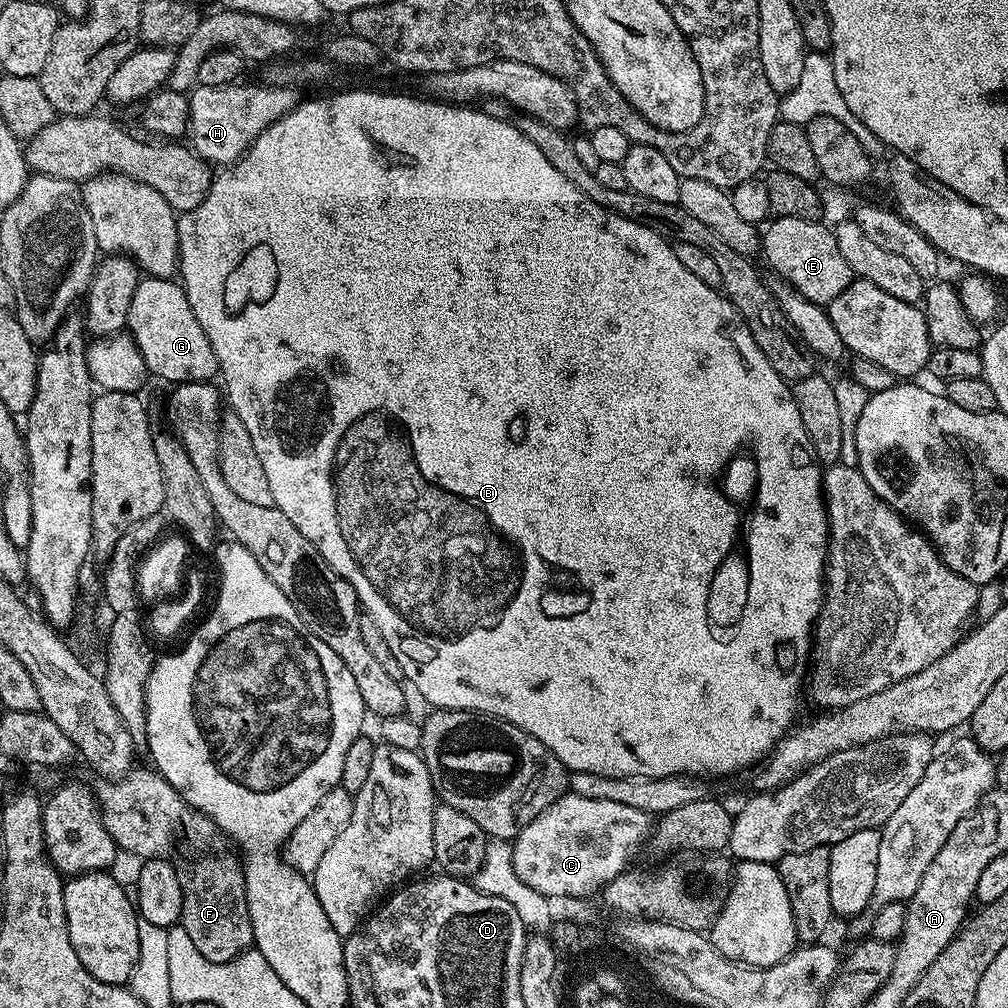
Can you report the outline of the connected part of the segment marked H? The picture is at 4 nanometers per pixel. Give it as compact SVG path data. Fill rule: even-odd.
M237 82L228 86L196 86L188 96L188 132L190 137L192 136L190 147L203 160L214 166L219 164L228 166L239 160L247 152L248 147L256 141L258 134L262 134L262 130L278 122L278 118L290 114L290 110L294 110L302 100L301 93L294 88L272 88L263 82L244 83Z

